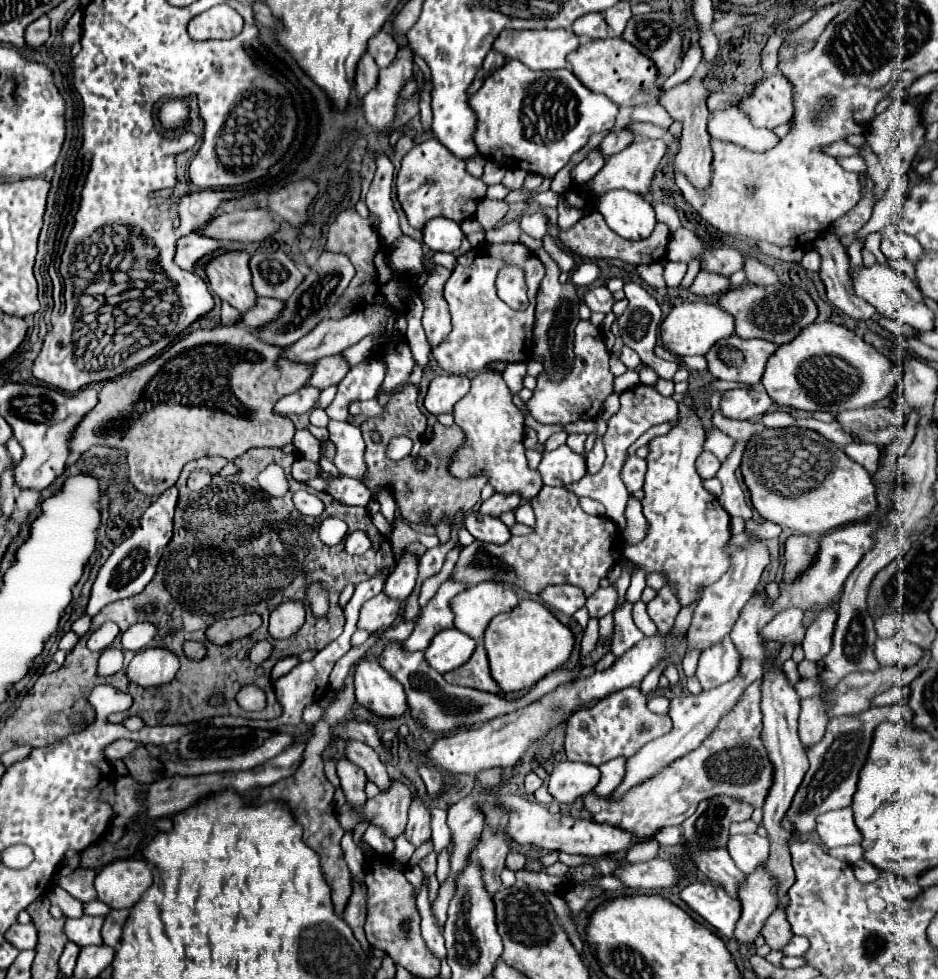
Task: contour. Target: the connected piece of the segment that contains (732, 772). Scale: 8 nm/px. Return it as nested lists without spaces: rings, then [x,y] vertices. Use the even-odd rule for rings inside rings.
[[[761,679],[747,687],[739,703],[719,721],[719,727],[691,753],[677,759],[647,783],[633,787],[621,803],[613,803],[607,797],[597,797],[593,793],[585,795],[585,807],[591,811],[597,823],[611,823],[627,831],[639,831],[639,835],[655,835],[661,827],[681,825],[703,799],[715,795],[731,795],[743,799],[753,807],[761,807],[767,797],[767,787],[771,787],[771,763],[763,743],[759,739],[762,723]]]

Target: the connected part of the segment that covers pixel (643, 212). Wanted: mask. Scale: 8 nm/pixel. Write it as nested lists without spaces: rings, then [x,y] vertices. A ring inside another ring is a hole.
[[[609,191],[595,201],[595,207],[607,225],[623,239],[647,239],[657,225],[653,207],[631,191]]]

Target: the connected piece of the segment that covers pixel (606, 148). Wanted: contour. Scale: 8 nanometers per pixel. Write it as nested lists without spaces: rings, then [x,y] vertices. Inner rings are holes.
[[[613,129],[601,141],[599,147],[603,147],[603,155],[615,155],[623,151],[627,145],[631,145],[633,141],[635,141],[635,133],[631,129]]]

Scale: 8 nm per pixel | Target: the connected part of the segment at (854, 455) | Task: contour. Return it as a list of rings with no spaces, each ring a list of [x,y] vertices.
[[[849,443],[849,445],[843,445],[843,451],[855,463],[863,465],[869,473],[877,471],[877,467],[879,467],[879,447],[877,445],[871,445],[871,443]]]

